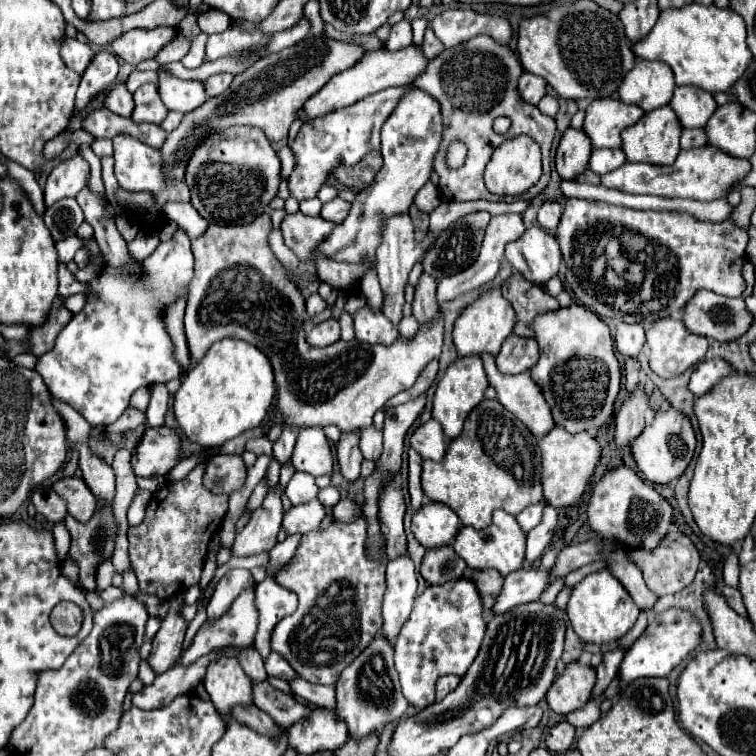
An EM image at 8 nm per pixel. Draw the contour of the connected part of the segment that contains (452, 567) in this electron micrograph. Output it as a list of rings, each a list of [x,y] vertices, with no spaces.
[[[436,549],[436,553],[426,551],[420,573],[428,585],[444,585],[448,581],[460,579],[464,575],[464,559],[454,553],[454,549]]]

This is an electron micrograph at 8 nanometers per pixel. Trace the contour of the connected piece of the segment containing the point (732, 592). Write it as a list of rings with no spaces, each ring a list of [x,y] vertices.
[[[724,585],[724,587],[722,587],[722,593],[724,593],[724,597],[726,597],[728,605],[730,605],[736,613],[746,615],[746,607],[744,607],[744,603],[742,603],[742,595],[740,595],[740,591],[738,591],[738,589]]]

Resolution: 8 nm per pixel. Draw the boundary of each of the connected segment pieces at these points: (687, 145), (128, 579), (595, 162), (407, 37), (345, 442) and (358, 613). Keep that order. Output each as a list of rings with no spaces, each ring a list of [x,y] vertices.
[[[684,129],[682,139],[680,139],[680,147],[682,149],[692,149],[692,147],[702,147],[708,143],[706,131],[704,129]]]
[[[126,571],[124,573],[124,591],[126,595],[130,597],[140,597],[140,589],[138,589],[138,581],[136,581],[136,575],[132,571]]]
[[[592,149],[592,157],[590,157],[588,167],[594,173],[604,175],[604,173],[610,173],[612,169],[620,167],[624,161],[626,161],[626,157],[624,157],[622,149]]]
[[[400,21],[396,25],[392,25],[390,29],[390,37],[386,41],[386,49],[388,51],[398,51],[398,49],[404,49],[412,45],[412,27],[410,27],[410,21]]]
[[[350,431],[342,433],[338,441],[338,463],[348,481],[356,481],[360,477],[360,463],[362,463],[362,453],[360,453],[360,431]]]
[[[360,515],[352,523],[334,519],[326,529],[302,535],[290,563],[276,575],[276,583],[298,593],[298,609],[272,631],[272,649],[286,657],[292,669],[312,683],[336,683],[342,669],[364,651],[382,629],[382,597],[386,591],[386,547],[380,559],[368,555],[368,523]]]

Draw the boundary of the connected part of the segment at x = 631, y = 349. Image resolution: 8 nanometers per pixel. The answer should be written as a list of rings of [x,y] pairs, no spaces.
[[[622,323],[618,325],[616,329],[616,349],[624,355],[624,357],[638,357],[642,347],[644,347],[644,329],[642,325],[634,323],[634,325],[628,325],[628,323]]]

